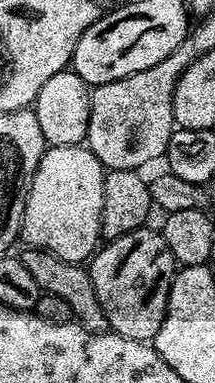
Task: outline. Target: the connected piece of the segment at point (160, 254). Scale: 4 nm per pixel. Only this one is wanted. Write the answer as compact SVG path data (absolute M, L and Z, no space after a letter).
M145 224L134 232L126 232L126 236L105 241L86 266L90 280L94 284L94 292L98 296L98 304L102 304L102 312L106 316L111 333L147 343L155 339L158 328L162 328L162 320L168 314L168 297L178 269L174 252L170 252L170 244L166 244L163 233L159 229L151 230L150 227L151 225Z

